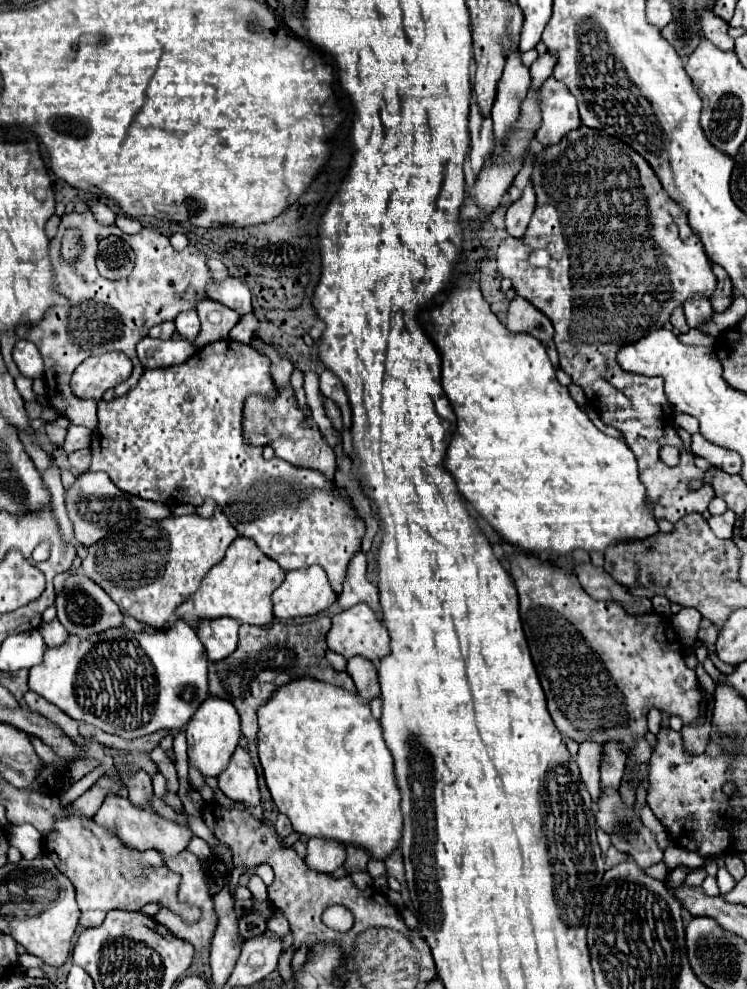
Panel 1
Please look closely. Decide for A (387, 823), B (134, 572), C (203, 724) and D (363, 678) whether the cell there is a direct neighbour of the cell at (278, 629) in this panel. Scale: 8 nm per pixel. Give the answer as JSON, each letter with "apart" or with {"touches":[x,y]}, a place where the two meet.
{"A":{"touches":[288,684]},"B":"apart","C":{"touches":[233,708]},"D":{"touches":[353,682]}}

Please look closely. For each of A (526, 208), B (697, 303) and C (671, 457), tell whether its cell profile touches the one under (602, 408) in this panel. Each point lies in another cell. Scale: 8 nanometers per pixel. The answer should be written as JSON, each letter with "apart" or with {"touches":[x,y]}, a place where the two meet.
{"A":{"touches":[532,214]},"B":{"touches":[693,297]},"C":{"touches":[666,463]}}

